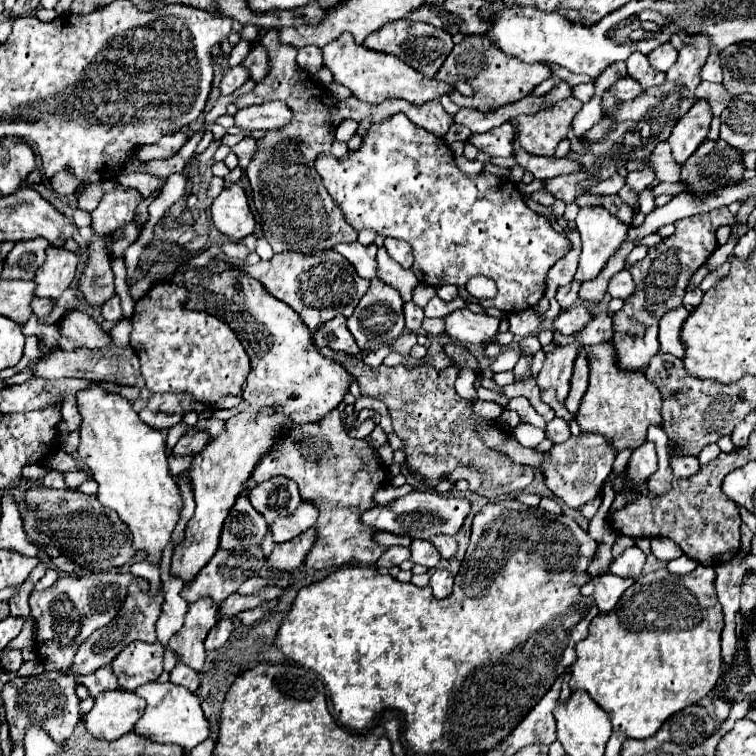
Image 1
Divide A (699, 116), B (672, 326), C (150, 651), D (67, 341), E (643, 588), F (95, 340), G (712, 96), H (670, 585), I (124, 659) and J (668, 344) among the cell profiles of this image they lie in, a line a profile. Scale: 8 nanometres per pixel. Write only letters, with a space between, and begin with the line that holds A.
A
B J
C I
D F
E H
G

